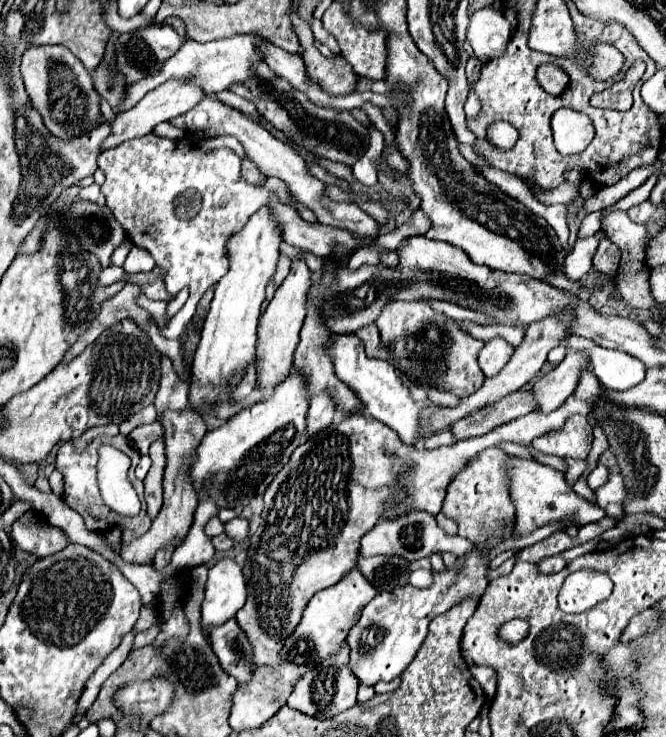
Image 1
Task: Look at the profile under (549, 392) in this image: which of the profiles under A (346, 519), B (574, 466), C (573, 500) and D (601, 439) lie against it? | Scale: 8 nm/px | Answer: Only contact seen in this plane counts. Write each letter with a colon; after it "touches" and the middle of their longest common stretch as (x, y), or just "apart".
A: touches (554, 408)
B: apart
C: apart
D: apart

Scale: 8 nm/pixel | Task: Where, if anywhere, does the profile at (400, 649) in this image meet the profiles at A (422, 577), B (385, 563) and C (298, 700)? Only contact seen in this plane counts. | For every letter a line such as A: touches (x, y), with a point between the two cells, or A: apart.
A: touches (423, 587)
B: touches (393, 590)
C: touches (348, 666)

